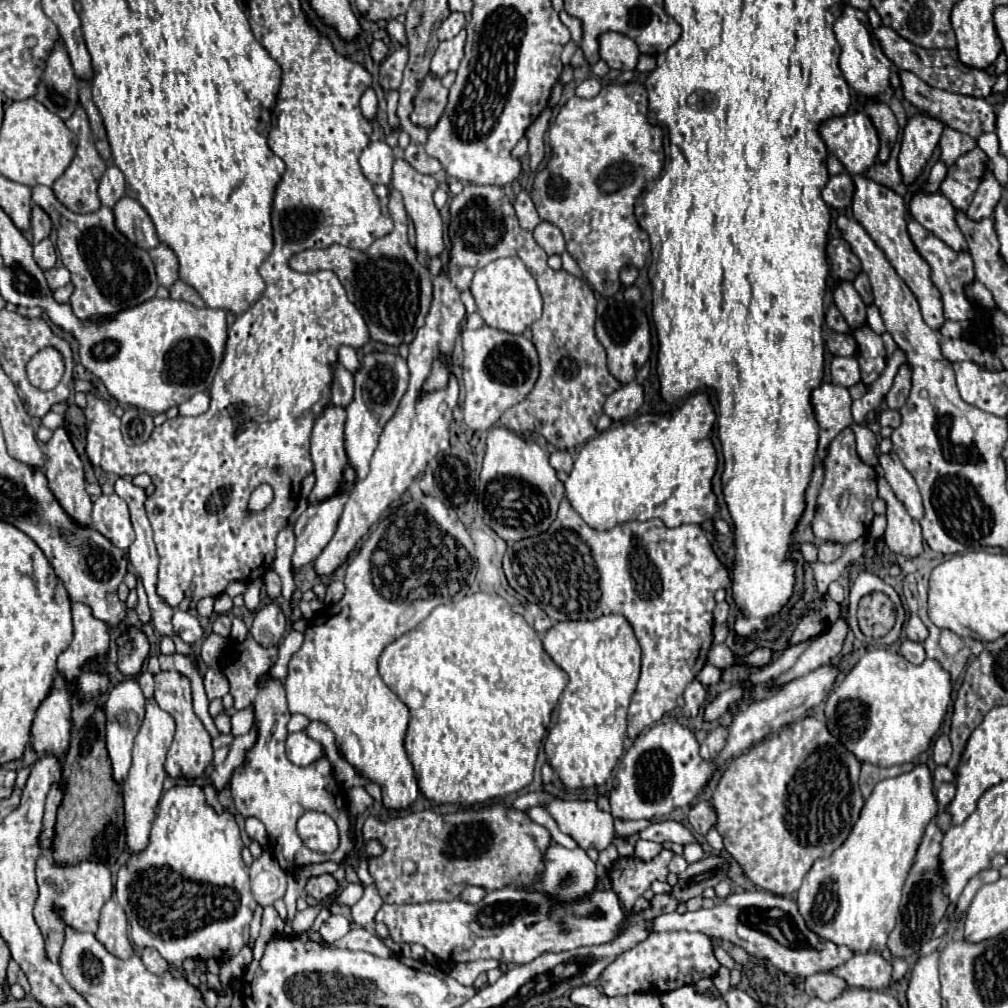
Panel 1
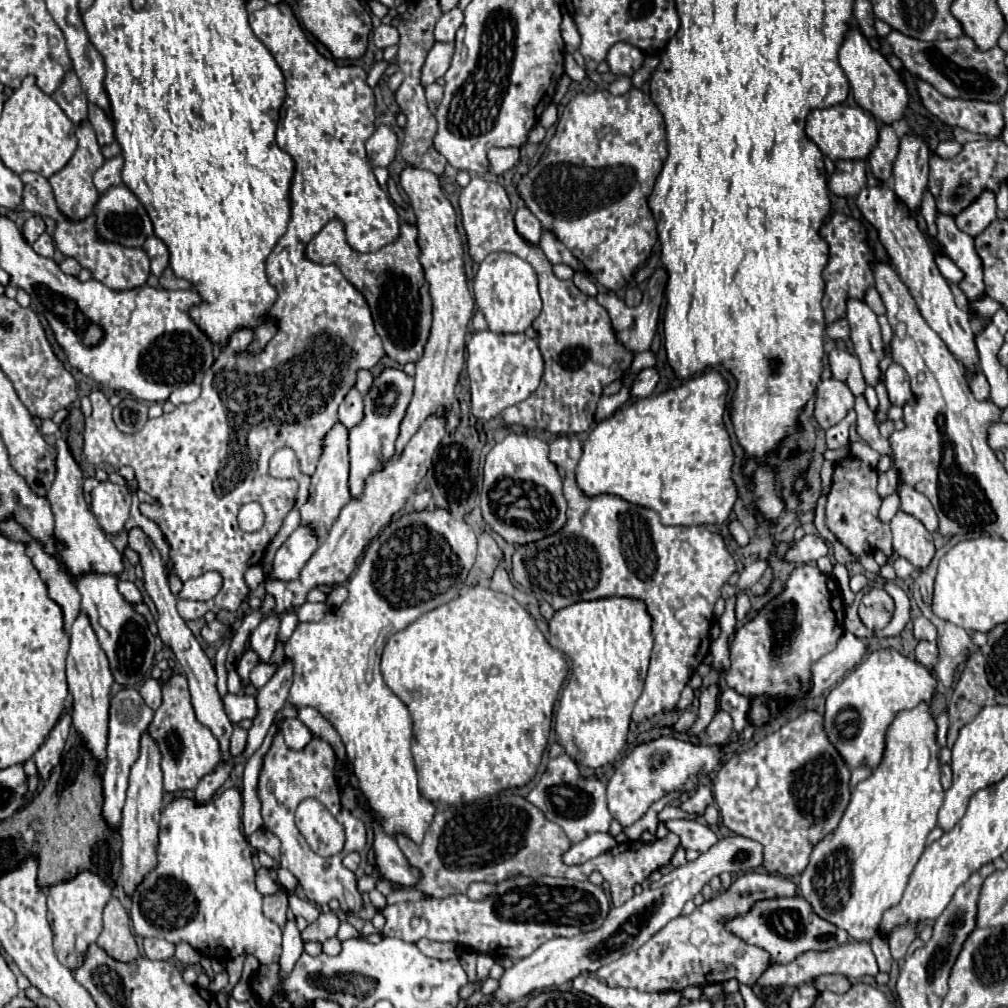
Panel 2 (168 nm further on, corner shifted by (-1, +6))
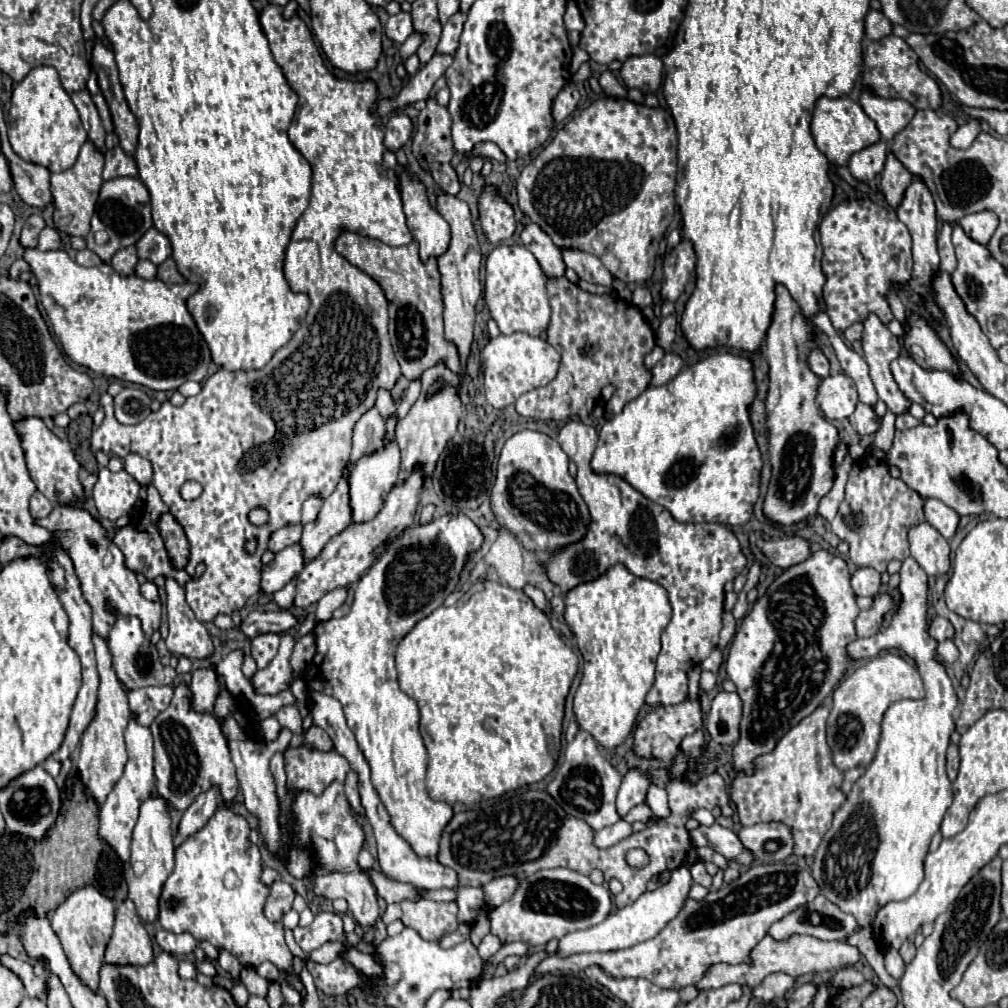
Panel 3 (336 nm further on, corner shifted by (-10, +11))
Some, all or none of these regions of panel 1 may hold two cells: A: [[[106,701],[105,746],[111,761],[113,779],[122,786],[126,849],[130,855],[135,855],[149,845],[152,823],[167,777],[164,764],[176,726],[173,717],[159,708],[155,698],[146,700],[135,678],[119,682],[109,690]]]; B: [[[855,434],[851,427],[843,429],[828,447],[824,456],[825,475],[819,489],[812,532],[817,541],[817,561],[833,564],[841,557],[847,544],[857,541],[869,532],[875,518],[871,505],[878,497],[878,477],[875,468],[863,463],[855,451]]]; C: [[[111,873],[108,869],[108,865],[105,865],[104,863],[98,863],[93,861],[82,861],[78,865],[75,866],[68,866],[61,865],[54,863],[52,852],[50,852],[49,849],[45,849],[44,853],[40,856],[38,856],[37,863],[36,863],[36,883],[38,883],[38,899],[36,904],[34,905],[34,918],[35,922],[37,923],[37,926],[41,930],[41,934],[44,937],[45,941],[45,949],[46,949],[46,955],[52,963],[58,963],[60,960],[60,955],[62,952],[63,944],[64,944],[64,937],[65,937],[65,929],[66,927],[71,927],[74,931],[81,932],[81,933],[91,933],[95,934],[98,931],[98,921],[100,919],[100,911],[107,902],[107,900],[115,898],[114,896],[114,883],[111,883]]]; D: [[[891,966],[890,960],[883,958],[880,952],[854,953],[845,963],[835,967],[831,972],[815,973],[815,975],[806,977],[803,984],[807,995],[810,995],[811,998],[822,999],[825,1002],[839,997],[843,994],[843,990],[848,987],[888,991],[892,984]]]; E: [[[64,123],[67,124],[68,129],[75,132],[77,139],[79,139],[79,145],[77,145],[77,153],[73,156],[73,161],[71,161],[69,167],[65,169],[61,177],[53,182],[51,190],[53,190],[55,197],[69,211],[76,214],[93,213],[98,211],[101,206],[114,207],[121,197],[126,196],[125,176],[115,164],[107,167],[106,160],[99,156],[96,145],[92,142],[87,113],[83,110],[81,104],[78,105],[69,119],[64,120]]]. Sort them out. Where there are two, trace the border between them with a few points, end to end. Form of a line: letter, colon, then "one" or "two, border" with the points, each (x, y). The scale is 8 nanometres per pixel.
A: two, border (146, 700), (145, 714), (133, 740), (131, 764), (122, 785)
B: two, border (817, 541), (831, 540), (846, 545)
C: one
D: two, border (829, 972), (841, 978), (849, 986)
E: two, border (108, 167), (100, 176), (96, 187), (96, 194), (102, 205)

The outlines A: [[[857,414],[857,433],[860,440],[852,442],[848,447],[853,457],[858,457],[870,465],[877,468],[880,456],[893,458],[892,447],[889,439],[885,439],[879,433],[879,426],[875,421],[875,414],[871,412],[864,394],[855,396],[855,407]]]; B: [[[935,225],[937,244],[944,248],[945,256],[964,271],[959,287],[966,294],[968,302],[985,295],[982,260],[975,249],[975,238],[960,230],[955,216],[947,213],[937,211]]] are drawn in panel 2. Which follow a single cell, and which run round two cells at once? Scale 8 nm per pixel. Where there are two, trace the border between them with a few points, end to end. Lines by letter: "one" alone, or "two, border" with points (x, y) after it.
A: two, border (860, 439), (863, 439), (881, 455)
B: one

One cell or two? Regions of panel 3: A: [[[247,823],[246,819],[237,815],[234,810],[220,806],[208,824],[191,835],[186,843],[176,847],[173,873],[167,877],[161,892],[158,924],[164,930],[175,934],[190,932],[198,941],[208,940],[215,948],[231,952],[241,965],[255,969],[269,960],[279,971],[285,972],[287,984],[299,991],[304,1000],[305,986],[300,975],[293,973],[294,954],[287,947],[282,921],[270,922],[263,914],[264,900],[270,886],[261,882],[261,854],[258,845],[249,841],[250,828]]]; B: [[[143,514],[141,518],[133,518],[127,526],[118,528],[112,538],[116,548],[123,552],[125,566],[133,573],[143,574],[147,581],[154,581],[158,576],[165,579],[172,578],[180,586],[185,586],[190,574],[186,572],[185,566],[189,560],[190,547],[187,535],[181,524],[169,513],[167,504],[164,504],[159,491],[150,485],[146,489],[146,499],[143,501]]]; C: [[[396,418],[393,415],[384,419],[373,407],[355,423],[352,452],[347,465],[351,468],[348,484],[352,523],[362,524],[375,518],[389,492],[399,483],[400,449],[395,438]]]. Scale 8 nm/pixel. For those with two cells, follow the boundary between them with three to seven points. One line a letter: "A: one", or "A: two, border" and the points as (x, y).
A: one
B: two, border (168, 513), (163, 513), (158, 518), (156, 526), (170, 564), (175, 568), (184, 569)
C: two, border (386, 419), (386, 444), (367, 455), (363, 455), (351, 468)

